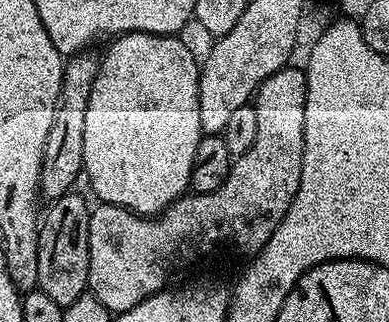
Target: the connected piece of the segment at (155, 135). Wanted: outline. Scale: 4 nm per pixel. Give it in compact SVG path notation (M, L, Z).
M129 31L127 35L117 36L114 43L101 56L96 73L96 81L92 85L92 93L88 97L88 109L84 113L84 161L82 169L84 179L90 182L94 195L102 203L111 203L117 207L128 209L137 215L153 217L159 215L166 207L171 207L177 199L187 194L192 177L192 161L196 161L196 145L200 145L204 134L200 125L200 97L198 96L199 60L188 51L184 41L177 34L153 35L143 31Z

